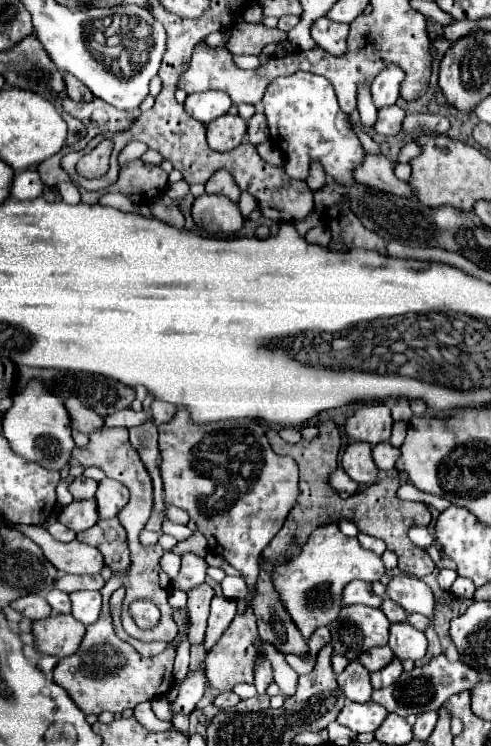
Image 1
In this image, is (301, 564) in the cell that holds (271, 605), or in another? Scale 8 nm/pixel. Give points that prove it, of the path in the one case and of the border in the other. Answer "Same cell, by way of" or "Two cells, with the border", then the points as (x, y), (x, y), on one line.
Two cells, with the border (265, 568), (265, 570), (272, 574), (274, 587), (281, 594), (282, 605), (285, 605), (286, 611), (290, 614), (290, 619), (294, 622)

